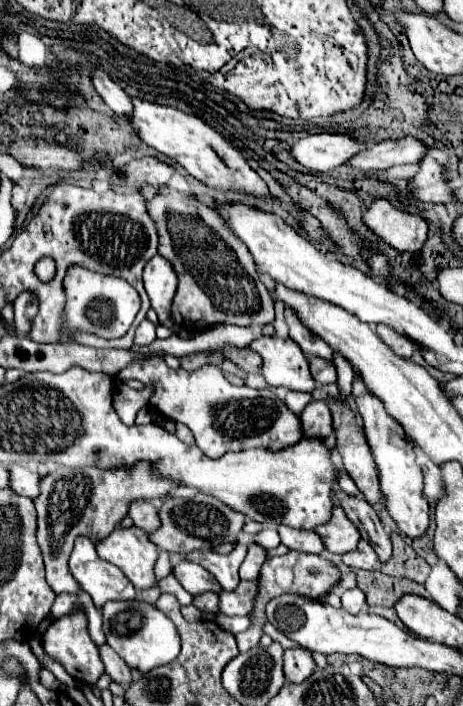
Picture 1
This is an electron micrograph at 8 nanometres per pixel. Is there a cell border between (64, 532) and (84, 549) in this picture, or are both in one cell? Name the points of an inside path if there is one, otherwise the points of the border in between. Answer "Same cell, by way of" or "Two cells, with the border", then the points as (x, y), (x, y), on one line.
Two cells, with the border (81, 591), (80, 585), (69, 571), (68, 562), (74, 542), (78, 536), (87, 536), (90, 537), (90, 540), (94, 540)

